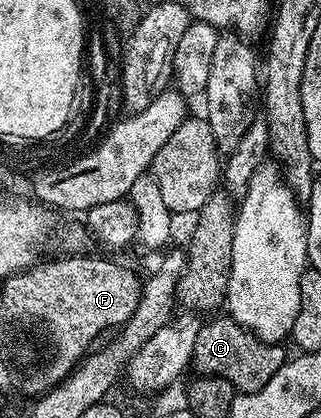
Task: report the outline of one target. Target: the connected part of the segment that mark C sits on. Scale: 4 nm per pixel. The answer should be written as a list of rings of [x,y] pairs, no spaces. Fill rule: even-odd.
[[[214,315],[210,322],[199,324],[194,348],[193,368],[202,375],[213,375],[228,379],[236,387],[242,387],[245,381],[250,381],[254,373],[250,370],[250,361],[258,361],[266,357],[267,370],[270,373],[279,371],[288,360],[288,354],[282,350],[278,343],[267,344],[254,337],[242,325],[237,325],[228,315]],[[222,316],[222,317],[218,317]]]

